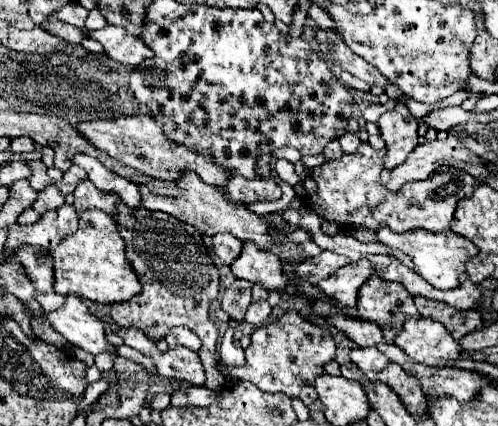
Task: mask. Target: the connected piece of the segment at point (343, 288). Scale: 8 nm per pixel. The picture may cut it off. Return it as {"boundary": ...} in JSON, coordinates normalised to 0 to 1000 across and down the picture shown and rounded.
{"boundary":[[[759,596],[759,601],[735,601],[719,615],[703,615],[699,624],[679,629],[663,653],[639,662],[639,676],[647,685],[659,685],[659,695],[671,700],[671,709],[711,723],[723,671],[739,653],[759,643],[767,629],[783,624],[787,610],[791,610],[791,601]]]}

